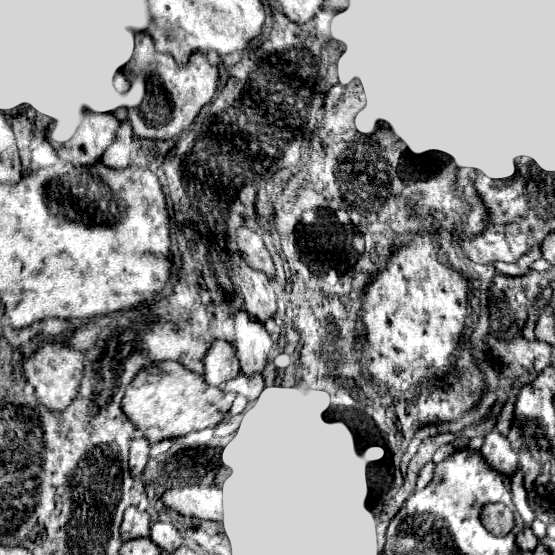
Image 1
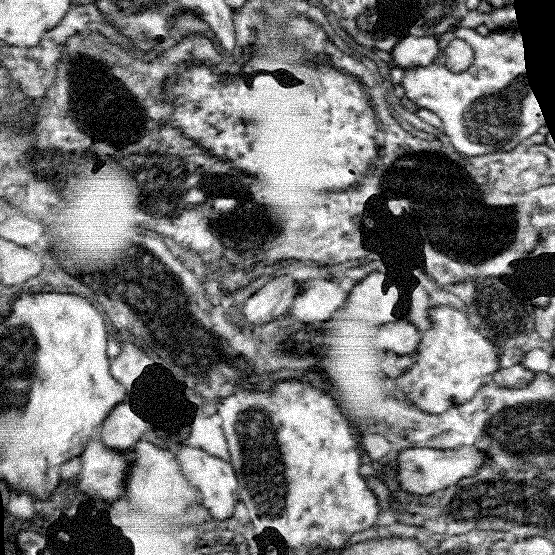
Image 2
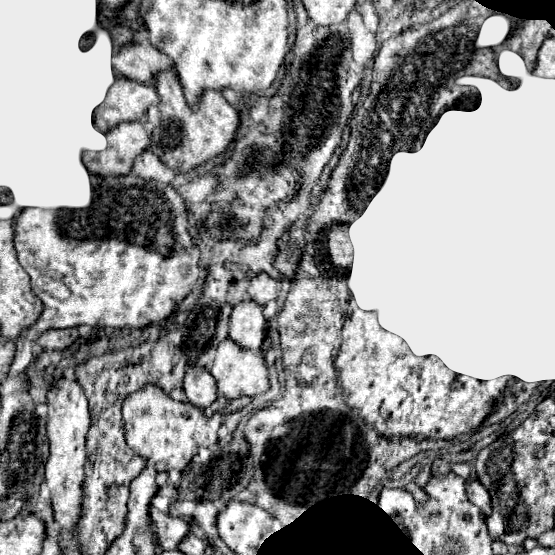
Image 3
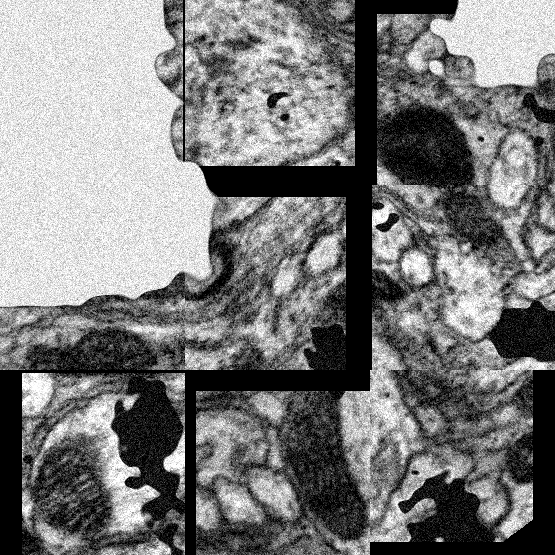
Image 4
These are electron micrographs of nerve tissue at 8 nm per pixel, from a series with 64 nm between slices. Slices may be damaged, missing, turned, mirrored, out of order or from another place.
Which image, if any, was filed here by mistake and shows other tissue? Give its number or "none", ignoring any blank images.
none

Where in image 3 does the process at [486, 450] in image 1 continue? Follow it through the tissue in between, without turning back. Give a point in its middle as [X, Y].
[475, 491]

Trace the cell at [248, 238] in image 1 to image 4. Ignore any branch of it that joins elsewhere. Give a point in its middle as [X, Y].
[286, 274]

